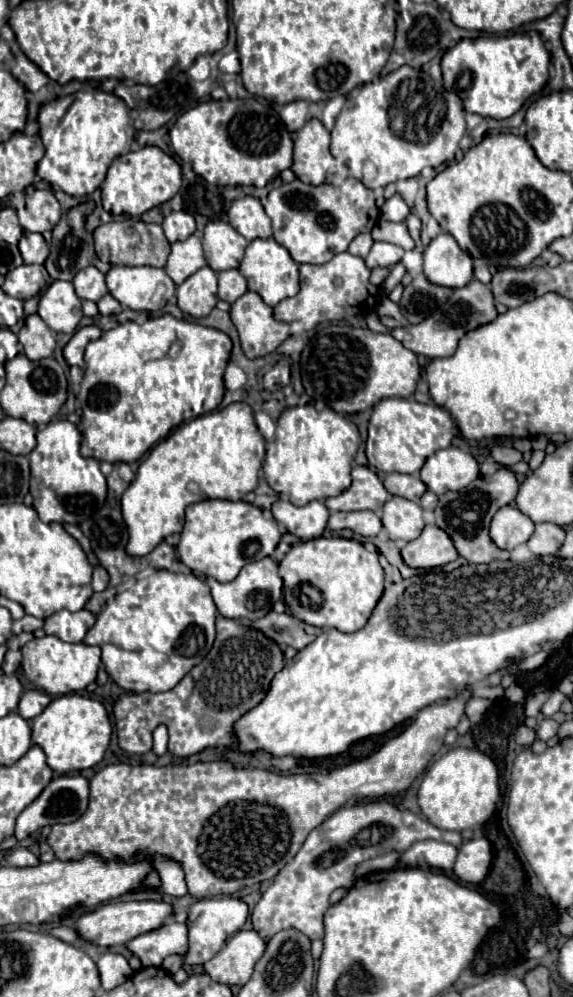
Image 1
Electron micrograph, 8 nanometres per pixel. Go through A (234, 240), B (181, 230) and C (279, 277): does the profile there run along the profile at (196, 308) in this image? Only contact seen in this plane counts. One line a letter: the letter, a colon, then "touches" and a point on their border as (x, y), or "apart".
A: touches (212, 268)
B: apart
C: apart

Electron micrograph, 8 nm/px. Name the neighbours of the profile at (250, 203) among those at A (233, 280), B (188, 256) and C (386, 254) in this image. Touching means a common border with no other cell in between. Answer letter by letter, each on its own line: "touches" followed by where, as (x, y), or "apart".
A: apart
B: apart
C: apart

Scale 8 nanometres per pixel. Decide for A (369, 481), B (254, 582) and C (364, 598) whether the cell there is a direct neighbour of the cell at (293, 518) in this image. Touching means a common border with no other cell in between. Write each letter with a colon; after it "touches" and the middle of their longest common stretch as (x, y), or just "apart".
A: touches (326, 506)
B: apart
C: touches (299, 537)

